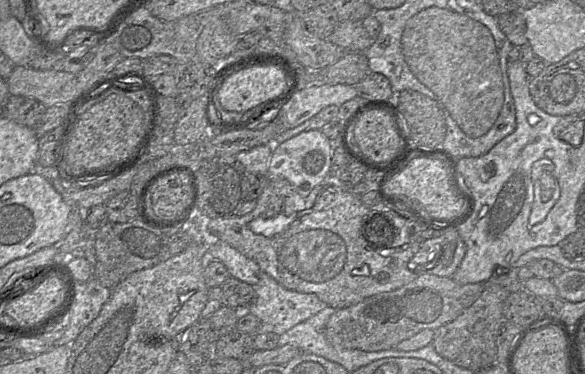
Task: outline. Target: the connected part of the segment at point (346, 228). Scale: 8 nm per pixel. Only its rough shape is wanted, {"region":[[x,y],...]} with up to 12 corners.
{"region":[[268,178],[204,220],[283,287],[341,309],[417,277],[345,187]]}

